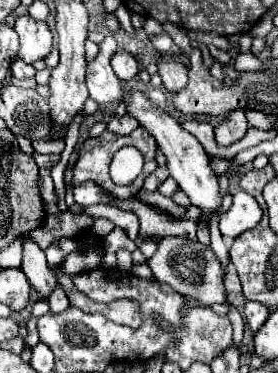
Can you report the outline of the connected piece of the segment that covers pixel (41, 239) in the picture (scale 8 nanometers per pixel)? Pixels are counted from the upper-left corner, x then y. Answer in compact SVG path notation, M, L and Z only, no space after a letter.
M58 211L57 216L47 216L41 228L25 234L33 238L43 250L57 238L77 238L81 232L89 232L93 224L93 216L89 214L71 214L71 212Z

